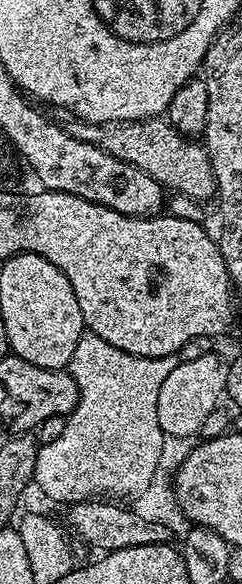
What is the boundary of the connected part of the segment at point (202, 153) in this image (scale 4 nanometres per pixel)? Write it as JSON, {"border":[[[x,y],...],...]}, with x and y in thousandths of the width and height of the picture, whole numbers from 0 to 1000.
{"border":[[[281,195],[256,205],[260,223],[298,238],[413,252],[438,264],[500,272],[504,277],[595,293],[645,307],[682,325],[707,325],[785,342],[872,344],[893,332],[893,307],[860,276],[860,260],[839,245],[752,231],[678,202],[620,205],[517,205],[508,212],[351,212]]]}

